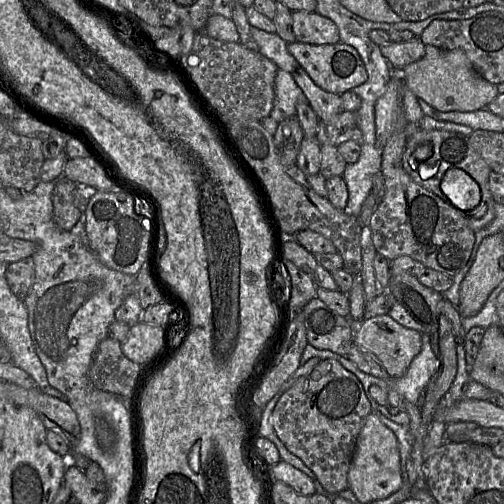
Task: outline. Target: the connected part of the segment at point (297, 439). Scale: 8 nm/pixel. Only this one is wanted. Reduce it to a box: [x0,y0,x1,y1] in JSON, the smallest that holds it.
[272,359,373,495]

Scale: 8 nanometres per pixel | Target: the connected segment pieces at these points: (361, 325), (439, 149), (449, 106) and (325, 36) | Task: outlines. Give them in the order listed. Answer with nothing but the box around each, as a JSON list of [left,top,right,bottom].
[[351,314,422,378],[402,128,496,232],[400,45,499,112],[292,12,339,45]]

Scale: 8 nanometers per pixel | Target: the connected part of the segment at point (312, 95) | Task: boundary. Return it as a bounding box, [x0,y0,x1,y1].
[292,63,343,121]

